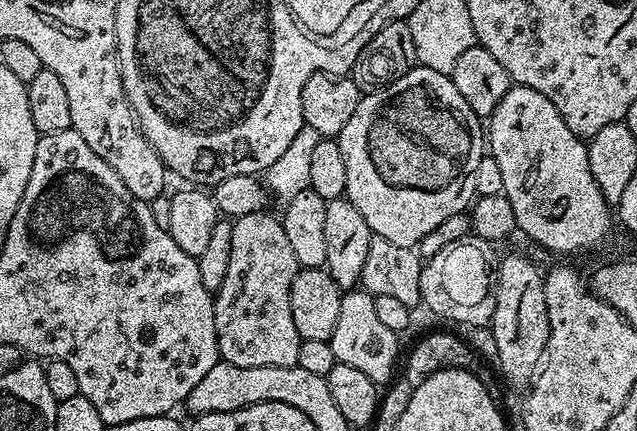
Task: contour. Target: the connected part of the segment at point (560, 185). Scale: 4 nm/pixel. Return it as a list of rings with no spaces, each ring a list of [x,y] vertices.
[[[510,86],[503,101],[499,101],[499,105],[495,105],[492,115],[488,116],[487,151],[499,165],[500,171],[503,172],[503,193],[510,199],[511,206],[515,211],[516,230],[520,234],[525,234],[531,242],[538,243],[539,246],[546,247],[549,251],[558,251],[561,255],[569,255],[572,251],[589,251],[592,247],[599,246],[608,237],[609,226],[615,223],[615,219],[611,214],[611,205],[603,197],[603,193],[591,173],[589,148],[586,140],[580,139],[578,135],[571,133],[571,129],[567,129],[567,121],[563,121],[563,117],[559,117],[559,109],[555,109],[555,105],[551,105],[551,101],[547,101],[547,97],[543,97],[543,93],[535,93],[535,89],[530,87]]]

